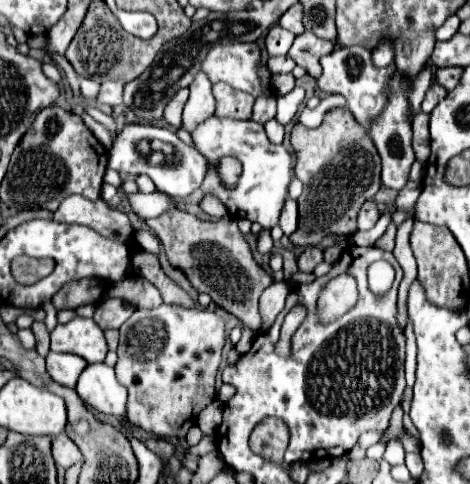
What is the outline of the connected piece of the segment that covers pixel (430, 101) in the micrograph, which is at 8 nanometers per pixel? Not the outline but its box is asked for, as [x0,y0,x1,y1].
[422,82,446,114]

